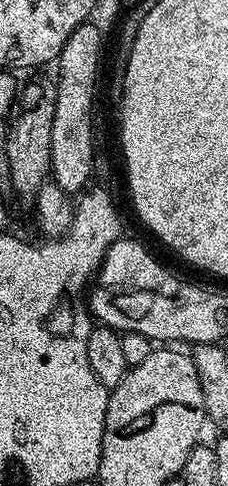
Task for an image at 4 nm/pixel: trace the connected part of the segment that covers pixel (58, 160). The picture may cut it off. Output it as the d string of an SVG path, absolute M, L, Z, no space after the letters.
M83 23L74 29L74 33L70 33L58 60L60 79L55 80L56 108L54 125L50 129L50 175L56 186L70 197L83 192L93 182L92 166L96 163L96 143L92 140L92 106L96 103L96 82L100 79L104 35L94 23Z

